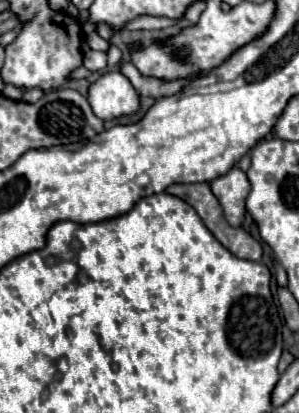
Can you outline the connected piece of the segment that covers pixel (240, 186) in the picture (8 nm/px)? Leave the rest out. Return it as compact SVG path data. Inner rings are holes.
M231 167L225 175L211 181L211 191L219 199L225 219L233 227L241 227L245 219L245 199L249 195L249 179L239 167Z

